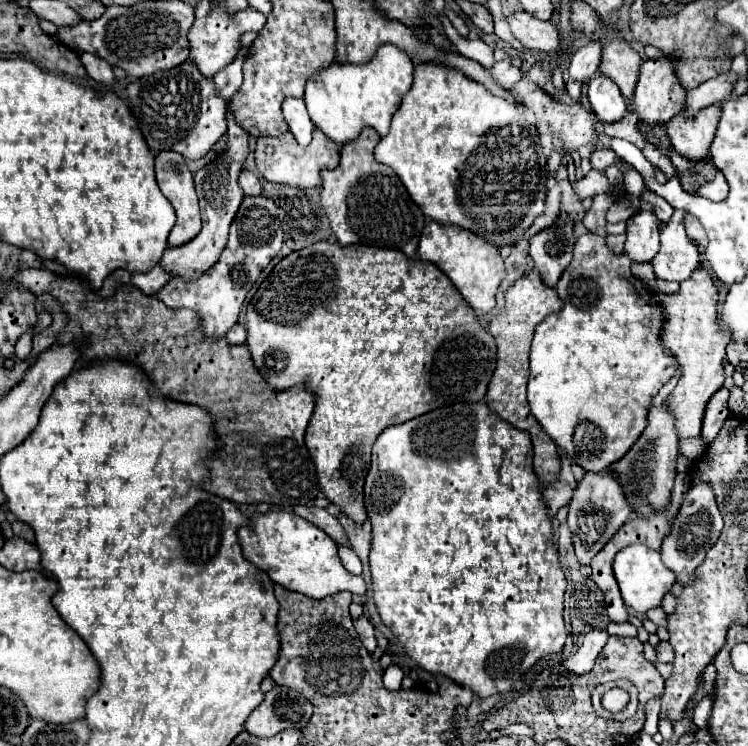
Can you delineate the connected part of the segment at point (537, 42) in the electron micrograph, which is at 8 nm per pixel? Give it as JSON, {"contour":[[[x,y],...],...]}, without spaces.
{"contour":[[[513,12],[511,16],[505,16],[505,22],[509,24],[511,34],[525,48],[535,48],[543,52],[559,50],[559,28],[555,24],[539,22],[527,12]]]}

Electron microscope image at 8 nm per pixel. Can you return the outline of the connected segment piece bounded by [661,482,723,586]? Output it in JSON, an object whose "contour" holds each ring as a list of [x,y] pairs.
{"contour":[[[697,482],[691,486],[685,502],[681,504],[681,510],[673,522],[671,534],[661,546],[661,558],[663,562],[677,572],[677,582],[681,586],[687,586],[693,582],[693,572],[695,568],[703,562],[705,552],[717,542],[719,532],[723,528],[723,518],[715,502],[715,492],[709,482]]]}

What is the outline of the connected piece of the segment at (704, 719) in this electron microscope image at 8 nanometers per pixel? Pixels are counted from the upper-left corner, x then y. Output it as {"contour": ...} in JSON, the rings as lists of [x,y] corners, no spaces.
{"contour":[[[705,696],[693,710],[693,722],[697,728],[707,728],[709,718],[711,718],[711,710],[713,710],[713,700],[709,696]]]}

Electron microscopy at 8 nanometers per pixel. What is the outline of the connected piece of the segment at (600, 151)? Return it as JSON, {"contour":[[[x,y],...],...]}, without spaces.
{"contour":[[[597,148],[593,154],[591,154],[591,166],[599,172],[603,172],[605,168],[609,166],[617,166],[617,168],[623,168],[625,164],[621,162],[621,158],[611,150],[611,148]]]}

